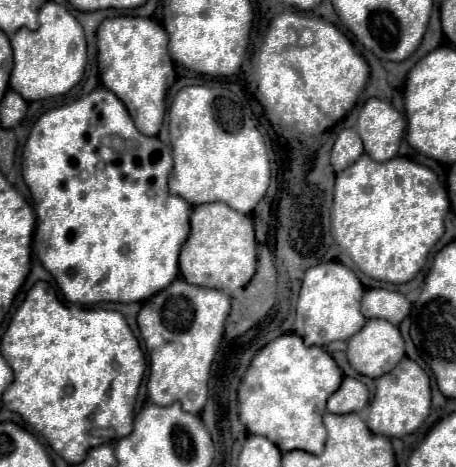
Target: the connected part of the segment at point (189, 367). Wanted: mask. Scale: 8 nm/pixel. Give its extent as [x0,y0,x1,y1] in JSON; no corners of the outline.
[138,278,230,414]

